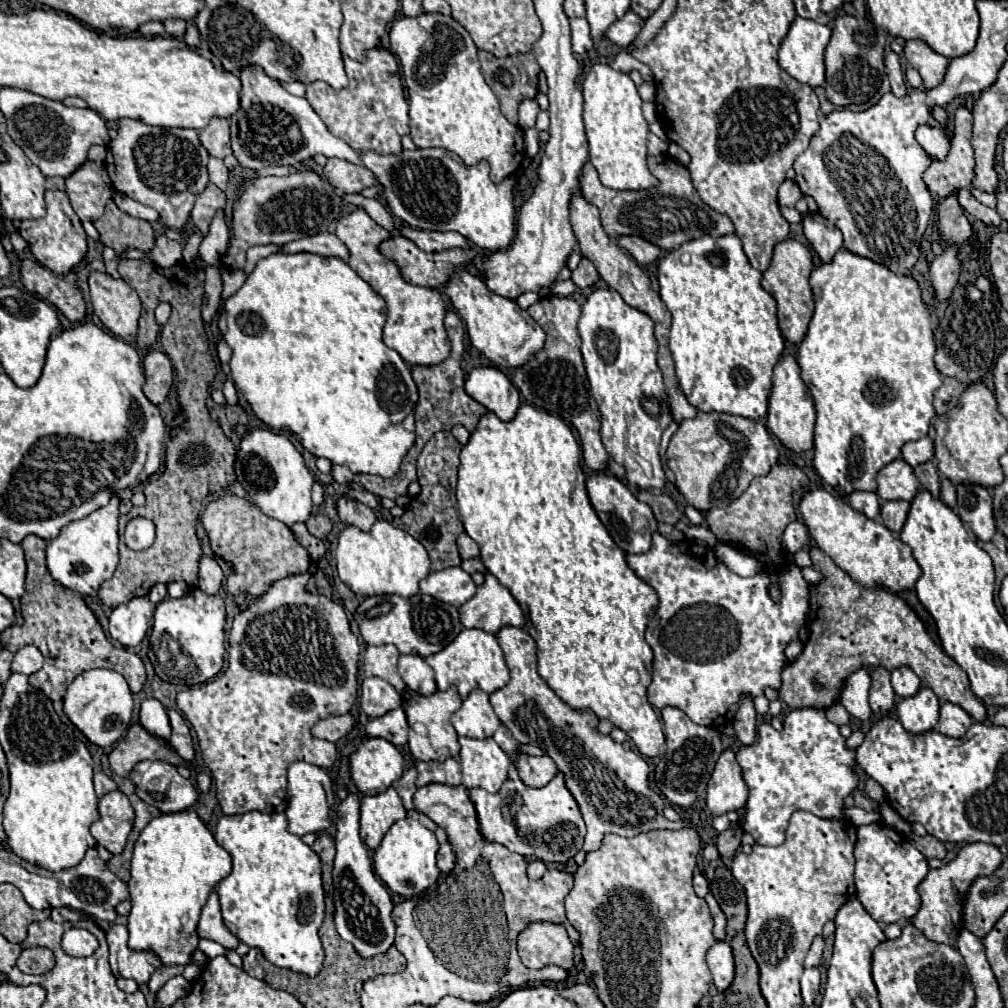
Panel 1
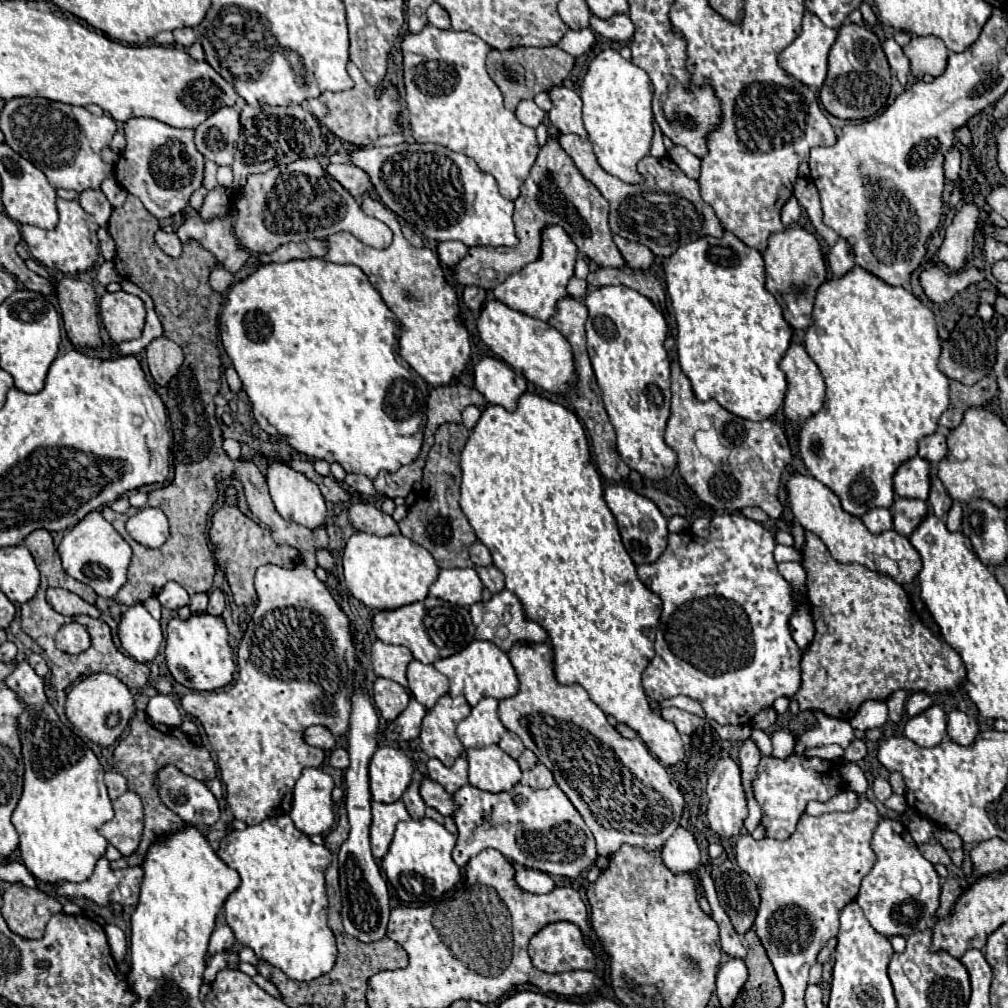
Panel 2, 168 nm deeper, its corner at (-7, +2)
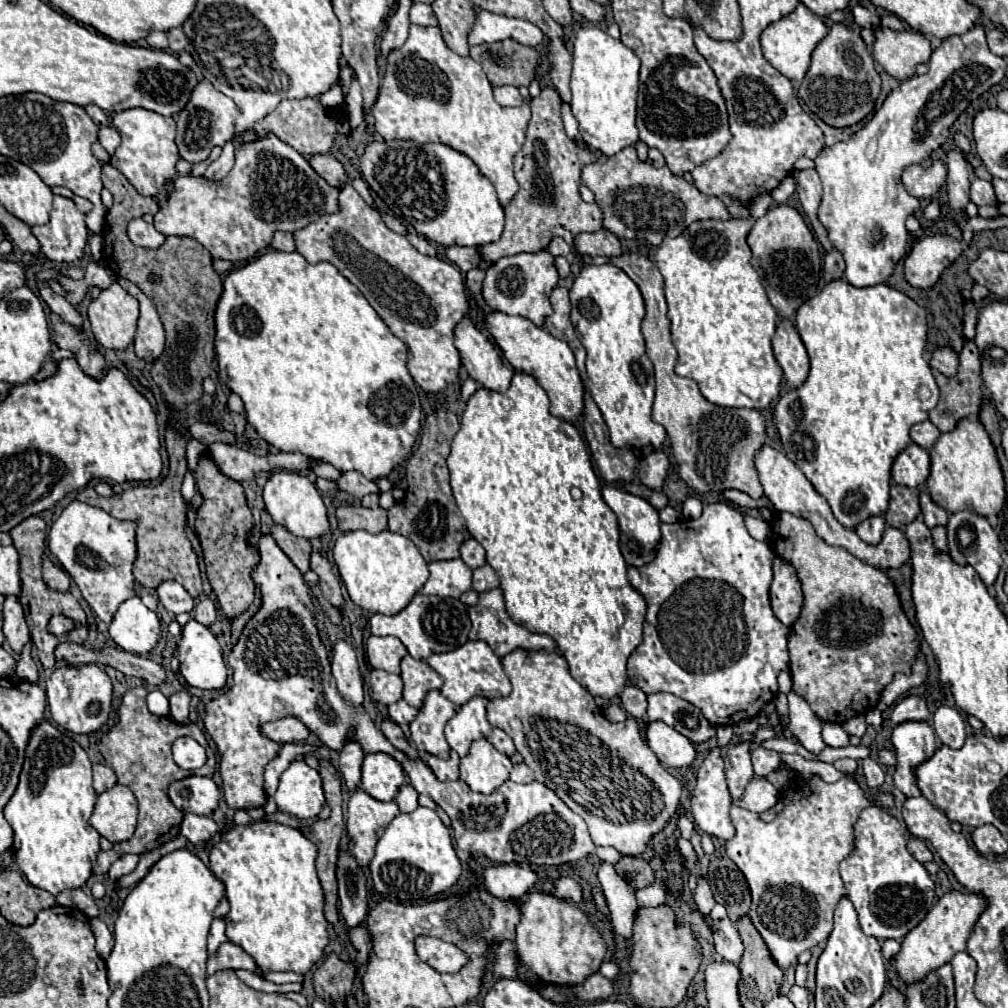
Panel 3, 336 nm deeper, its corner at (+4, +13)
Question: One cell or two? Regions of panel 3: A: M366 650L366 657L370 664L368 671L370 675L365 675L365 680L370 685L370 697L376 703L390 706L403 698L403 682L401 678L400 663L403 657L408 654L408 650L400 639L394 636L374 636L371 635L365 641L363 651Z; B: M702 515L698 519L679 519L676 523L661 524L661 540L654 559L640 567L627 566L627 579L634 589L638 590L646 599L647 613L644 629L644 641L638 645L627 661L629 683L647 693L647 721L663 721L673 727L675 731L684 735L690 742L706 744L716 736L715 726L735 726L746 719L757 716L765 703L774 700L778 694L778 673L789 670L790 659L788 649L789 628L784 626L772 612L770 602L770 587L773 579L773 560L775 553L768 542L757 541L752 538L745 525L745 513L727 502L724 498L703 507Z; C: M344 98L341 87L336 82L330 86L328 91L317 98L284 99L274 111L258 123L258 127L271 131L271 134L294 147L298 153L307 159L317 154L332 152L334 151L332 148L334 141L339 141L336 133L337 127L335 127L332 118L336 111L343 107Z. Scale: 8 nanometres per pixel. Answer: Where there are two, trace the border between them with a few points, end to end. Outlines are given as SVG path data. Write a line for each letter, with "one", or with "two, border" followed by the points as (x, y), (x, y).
A: two, border (370, 668), (381, 668), (400, 674)
B: two, border (647, 695), (661, 691), (671, 692), (694, 704), (714, 726)
C: two, border (317, 98), (317, 102), (323, 108), (334, 107), (337, 109)

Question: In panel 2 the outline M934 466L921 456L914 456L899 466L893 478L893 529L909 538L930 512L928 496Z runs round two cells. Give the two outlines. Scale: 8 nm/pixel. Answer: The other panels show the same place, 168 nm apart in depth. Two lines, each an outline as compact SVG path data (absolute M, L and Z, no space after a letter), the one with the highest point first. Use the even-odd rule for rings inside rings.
M914 456L899 466L893 478L894 493L902 498L928 501L934 466Z
M895 494L890 512L892 512L893 520L892 530L909 538L929 514L930 505L928 501L902 498Z

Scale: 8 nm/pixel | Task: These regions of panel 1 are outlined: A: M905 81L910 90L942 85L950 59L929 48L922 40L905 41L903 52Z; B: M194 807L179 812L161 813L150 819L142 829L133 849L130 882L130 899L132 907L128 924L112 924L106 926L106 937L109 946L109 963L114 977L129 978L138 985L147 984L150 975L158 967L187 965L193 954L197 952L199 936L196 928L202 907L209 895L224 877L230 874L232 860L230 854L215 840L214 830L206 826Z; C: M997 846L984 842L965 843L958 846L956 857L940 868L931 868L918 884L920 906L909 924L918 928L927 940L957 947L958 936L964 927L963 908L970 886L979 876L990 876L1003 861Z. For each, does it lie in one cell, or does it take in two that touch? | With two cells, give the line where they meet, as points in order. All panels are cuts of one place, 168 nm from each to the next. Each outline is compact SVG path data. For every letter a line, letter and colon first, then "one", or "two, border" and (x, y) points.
A: two, border (906, 65), (911, 65), (919, 73), (923, 88)
B: two, border (127, 926), (127, 944), (134, 950), (152, 950), (161, 960), (162, 965)
C: one

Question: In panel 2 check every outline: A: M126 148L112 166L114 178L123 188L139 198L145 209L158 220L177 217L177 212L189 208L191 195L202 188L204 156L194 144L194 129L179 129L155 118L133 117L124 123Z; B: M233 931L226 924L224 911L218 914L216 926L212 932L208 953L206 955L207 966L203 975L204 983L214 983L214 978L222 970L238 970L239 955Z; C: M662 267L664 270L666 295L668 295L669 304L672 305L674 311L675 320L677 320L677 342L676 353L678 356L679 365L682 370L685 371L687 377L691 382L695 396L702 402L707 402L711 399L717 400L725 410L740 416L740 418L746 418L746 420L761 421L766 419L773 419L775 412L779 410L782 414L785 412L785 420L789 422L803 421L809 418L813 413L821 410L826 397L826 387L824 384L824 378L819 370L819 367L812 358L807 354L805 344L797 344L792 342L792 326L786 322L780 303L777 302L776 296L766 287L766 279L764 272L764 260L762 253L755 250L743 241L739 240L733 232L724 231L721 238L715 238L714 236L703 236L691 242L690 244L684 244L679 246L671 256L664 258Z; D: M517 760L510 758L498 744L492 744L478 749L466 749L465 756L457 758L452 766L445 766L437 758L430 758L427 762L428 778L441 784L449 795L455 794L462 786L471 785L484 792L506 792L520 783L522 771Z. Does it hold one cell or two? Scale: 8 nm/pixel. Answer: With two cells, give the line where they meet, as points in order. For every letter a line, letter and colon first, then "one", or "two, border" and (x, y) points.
A: one
B: two, border (234, 948), (222, 949), (206, 959)
C: two, border (792, 342), (778, 363), (787, 382), (782, 410)
D: two, border (465, 756), (467, 770), (468, 784)

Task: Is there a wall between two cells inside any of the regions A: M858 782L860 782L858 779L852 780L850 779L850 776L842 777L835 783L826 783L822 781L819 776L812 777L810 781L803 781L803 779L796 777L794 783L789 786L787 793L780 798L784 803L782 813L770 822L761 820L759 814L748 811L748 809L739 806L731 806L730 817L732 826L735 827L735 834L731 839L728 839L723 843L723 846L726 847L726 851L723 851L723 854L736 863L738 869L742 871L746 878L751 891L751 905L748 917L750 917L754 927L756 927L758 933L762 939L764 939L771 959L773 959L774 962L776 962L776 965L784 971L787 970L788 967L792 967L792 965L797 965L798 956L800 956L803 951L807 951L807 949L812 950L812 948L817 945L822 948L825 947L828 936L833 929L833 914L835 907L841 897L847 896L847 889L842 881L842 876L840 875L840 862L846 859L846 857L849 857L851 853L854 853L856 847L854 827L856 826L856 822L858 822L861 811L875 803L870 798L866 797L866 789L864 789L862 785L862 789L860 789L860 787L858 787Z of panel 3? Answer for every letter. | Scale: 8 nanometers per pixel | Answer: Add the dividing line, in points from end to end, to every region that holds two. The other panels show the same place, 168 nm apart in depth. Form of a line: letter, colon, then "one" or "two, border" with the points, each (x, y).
A: one

